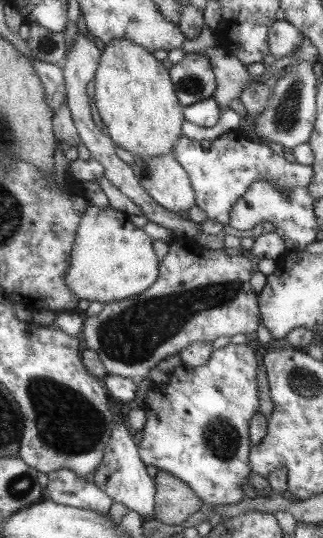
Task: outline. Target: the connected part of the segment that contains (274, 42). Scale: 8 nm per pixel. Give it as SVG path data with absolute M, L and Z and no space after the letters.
M276 21L268 31L269 57L276 60L292 56L303 45L305 35L288 21Z

